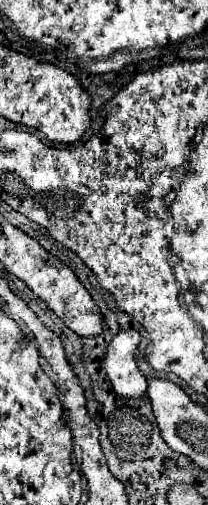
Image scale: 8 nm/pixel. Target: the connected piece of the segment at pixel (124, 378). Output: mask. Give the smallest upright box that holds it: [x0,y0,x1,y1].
[104,330,148,398]

